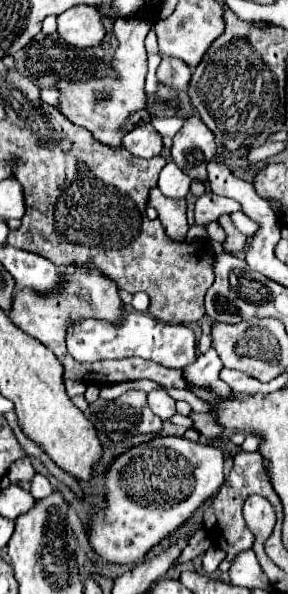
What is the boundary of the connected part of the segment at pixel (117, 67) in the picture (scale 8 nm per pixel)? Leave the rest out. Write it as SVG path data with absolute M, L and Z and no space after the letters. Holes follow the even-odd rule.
M120 18L114 24L114 36L118 40L118 48L112 56L112 74L106 78L98 78L98 80L90 80L90 82L70 82L70 80L62 80L56 84L56 90L60 92L58 104L56 108L74 124L86 128L88 132L92 132L92 136L106 144L106 146L122 146L122 138L126 134L124 130L124 122L128 120L130 114L144 110L146 102L144 102L144 78L148 72L148 58L146 58L146 48L144 48L144 38L148 34L148 30L152 28L152 22L148 22L146 18ZM98 90L110 90L112 100L98 104L94 100L94 92Z

